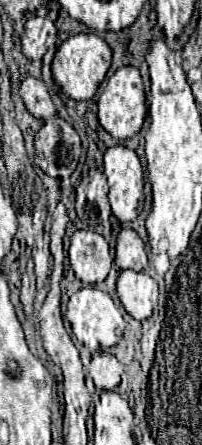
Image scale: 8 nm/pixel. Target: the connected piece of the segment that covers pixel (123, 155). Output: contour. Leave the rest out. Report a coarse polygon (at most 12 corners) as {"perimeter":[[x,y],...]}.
{"perimeter":[[117,145],[103,157],[113,215],[131,223],[143,211],[143,167]]}

